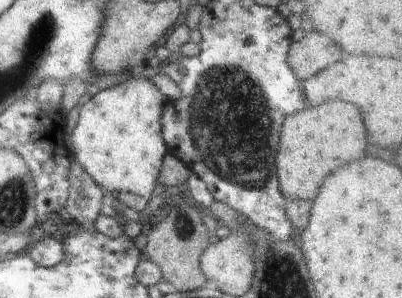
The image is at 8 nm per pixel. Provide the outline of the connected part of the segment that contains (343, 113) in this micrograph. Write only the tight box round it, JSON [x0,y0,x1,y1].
[277,102,366,200]

